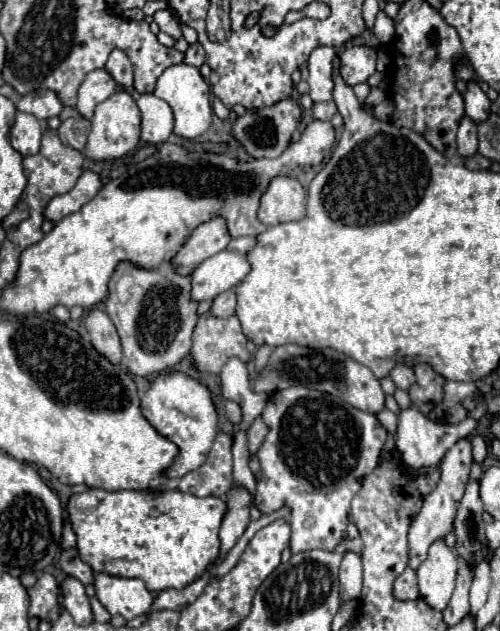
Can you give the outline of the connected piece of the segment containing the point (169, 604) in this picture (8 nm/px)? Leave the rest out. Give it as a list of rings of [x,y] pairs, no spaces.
[[[208,569],[200,579],[196,579],[194,583],[190,583],[184,589],[166,589],[162,591],[154,603],[152,603],[152,611],[182,611],[186,605],[190,605],[192,601],[196,601],[196,597],[202,593],[202,589],[206,587],[208,579],[212,577],[212,569]]]

